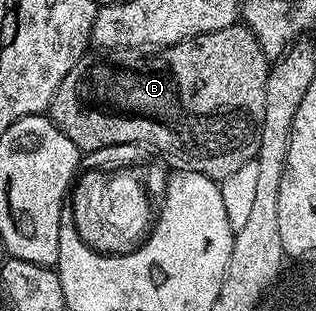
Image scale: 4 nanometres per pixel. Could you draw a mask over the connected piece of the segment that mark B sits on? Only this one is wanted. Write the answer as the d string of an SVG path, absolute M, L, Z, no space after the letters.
M244 23L204 33L191 38L190 41L180 41L178 45L166 45L164 49L156 51L111 49L97 56L101 57L86 55L81 58L79 63L75 63L75 67L71 67L71 71L67 71L63 83L59 83L47 110L49 120L55 123L55 127L59 127L59 131L63 131L63 135L67 135L67 139L71 139L71 143L75 143L75 147L82 154L99 151L99 147L115 147L123 143L135 143L145 146L146 150L153 152L154 149L155 152L161 153L160 160L170 170L198 173L204 177L212 177L218 183L224 181L227 175L235 175L235 171L239 171L239 167L243 167L243 163L256 158L259 135L263 131L263 107L267 96L267 79L271 61L265 56L263 47L259 47L259 39L255 39L253 32Z

